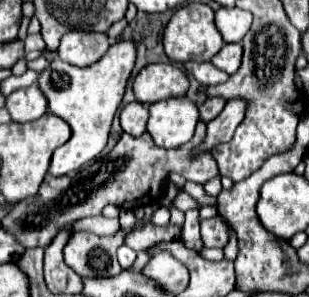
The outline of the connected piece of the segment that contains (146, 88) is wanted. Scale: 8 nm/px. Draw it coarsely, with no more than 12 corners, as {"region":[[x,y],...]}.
{"region":[[147,64],[133,80],[141,104],[185,96],[187,76],[173,64]]}

